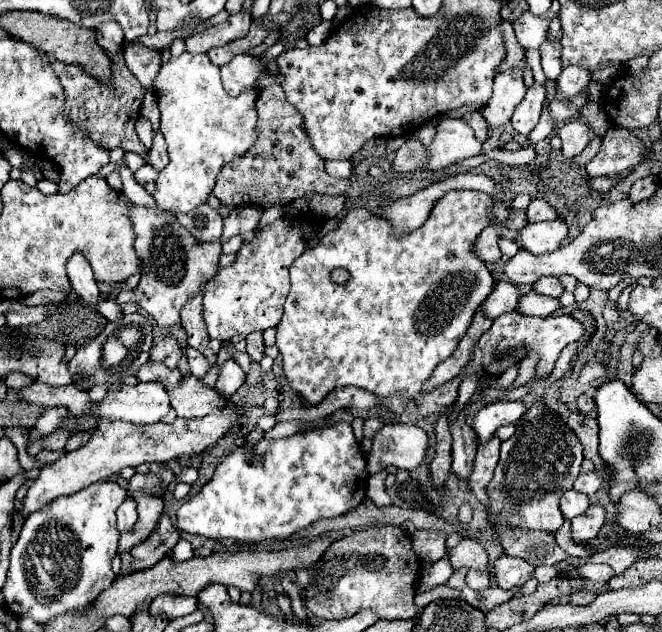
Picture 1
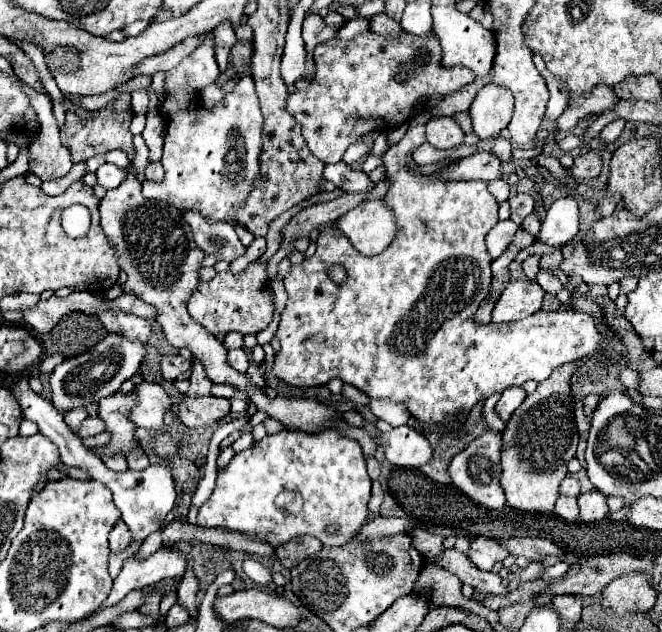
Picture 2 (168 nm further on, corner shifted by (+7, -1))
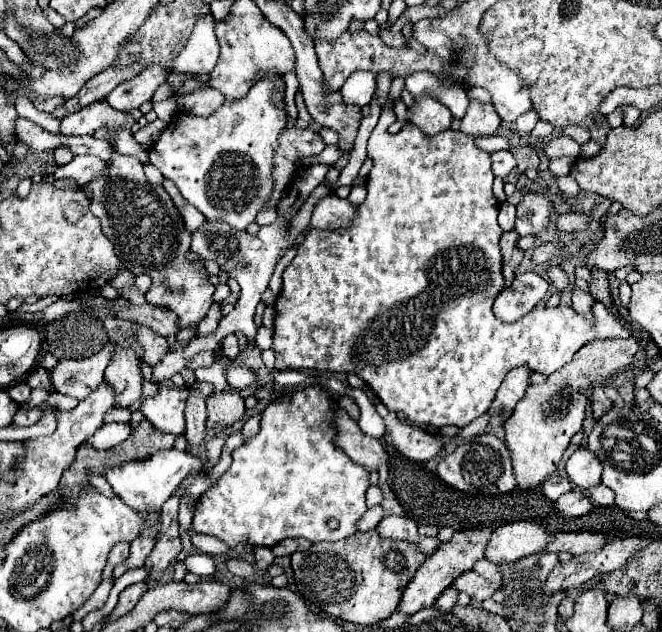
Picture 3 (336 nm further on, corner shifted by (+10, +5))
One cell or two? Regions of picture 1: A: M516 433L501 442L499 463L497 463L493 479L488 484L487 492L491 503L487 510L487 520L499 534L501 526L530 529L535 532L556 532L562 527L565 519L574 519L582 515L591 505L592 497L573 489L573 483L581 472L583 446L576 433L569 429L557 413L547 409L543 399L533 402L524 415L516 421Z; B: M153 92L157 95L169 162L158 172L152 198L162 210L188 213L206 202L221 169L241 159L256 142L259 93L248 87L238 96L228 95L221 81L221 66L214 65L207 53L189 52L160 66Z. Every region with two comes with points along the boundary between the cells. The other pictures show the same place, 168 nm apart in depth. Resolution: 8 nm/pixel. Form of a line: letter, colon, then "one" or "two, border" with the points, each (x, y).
A: two, border (572, 489), (568, 490), (558, 502), (559, 510), (565, 518)
B: one

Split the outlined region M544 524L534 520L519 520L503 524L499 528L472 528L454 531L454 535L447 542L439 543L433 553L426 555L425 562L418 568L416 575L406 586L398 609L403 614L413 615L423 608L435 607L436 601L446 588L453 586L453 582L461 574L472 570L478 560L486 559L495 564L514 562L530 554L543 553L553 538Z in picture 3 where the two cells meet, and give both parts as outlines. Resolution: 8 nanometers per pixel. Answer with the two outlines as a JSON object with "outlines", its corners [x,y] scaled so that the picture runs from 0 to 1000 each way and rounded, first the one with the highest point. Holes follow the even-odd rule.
{"outlines":[[[[807,823],[760,829],[745,837],[733,869],[733,884],[754,894],[820,875],[835,847],[825,831]]],[[[737,834],[713,835],[686,840],[686,847],[675,858],[663,859],[654,875],[644,878],[642,889],[631,899],[628,910],[613,927],[601,964],[609,972],[624,973],[639,962],[657,960],[659,951],[674,930],[684,927],[684,921],[696,908],[713,902],[722,886],[733,883],[733,869],[740,856],[745,837]]]]}

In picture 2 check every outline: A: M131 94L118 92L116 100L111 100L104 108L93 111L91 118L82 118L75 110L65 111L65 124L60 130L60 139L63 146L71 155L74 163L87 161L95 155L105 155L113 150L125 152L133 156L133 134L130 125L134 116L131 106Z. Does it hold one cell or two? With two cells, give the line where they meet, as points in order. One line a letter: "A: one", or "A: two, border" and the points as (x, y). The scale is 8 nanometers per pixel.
A: one

